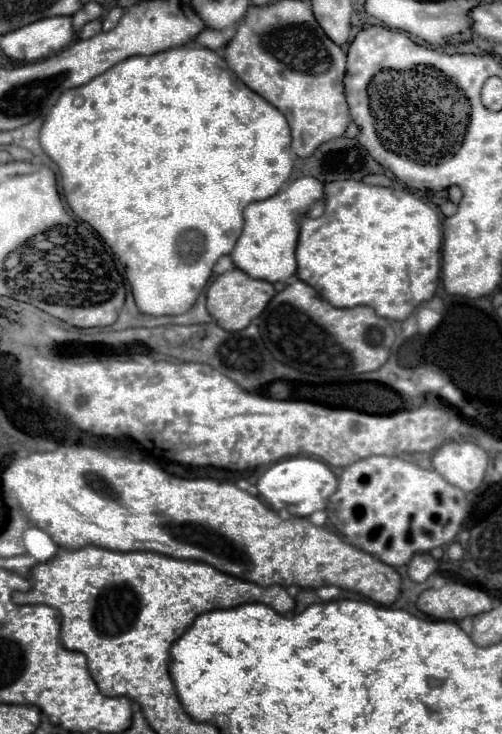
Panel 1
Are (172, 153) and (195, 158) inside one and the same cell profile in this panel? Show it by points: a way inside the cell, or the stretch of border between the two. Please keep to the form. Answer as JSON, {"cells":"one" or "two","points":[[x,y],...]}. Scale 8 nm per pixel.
{"cells":"one","points":[[182,157]]}

